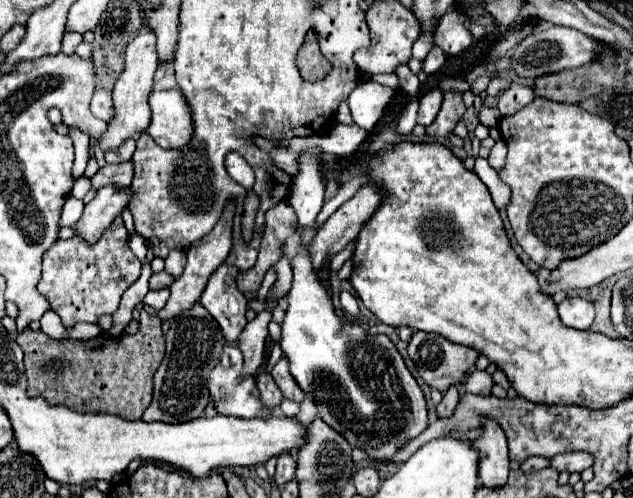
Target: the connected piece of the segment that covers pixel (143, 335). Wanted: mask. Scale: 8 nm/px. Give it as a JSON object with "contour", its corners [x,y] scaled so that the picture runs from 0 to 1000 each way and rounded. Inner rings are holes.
{"contour":[[[221,622],[218,635],[218,667],[215,671],[190,671],[190,675],[152,675],[145,683],[85,683],[73,675],[66,663],[41,659],[25,675],[38,707],[38,739],[44,759],[41,791],[47,799],[70,799],[79,815],[98,811],[130,831],[180,831],[196,843],[221,843],[224,827],[234,819],[240,803],[240,759],[253,723],[259,719],[259,667],[253,659],[253,639],[237,635],[231,622]],[[92,719],[101,727],[101,743],[95,751],[66,751],[63,739],[70,727]]]}

